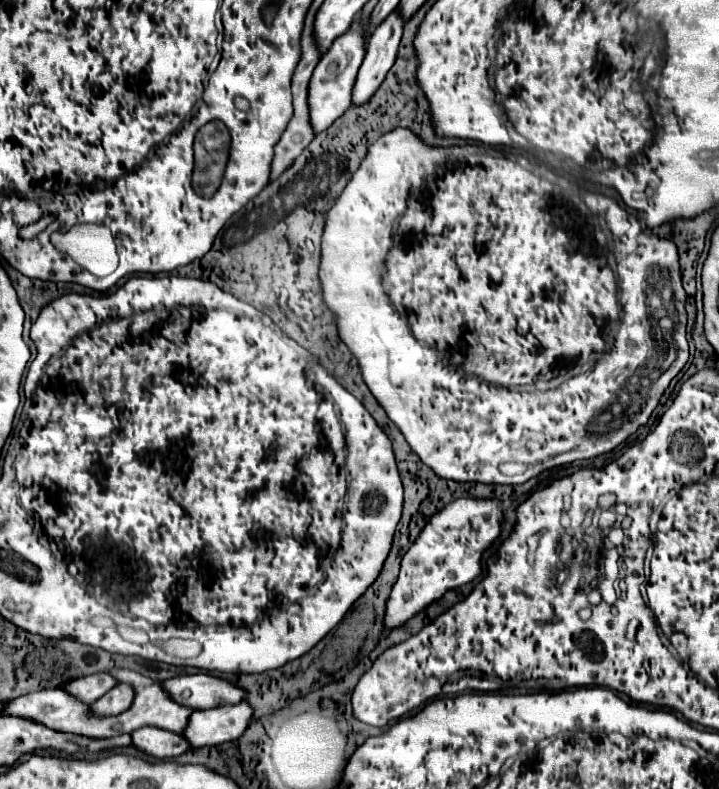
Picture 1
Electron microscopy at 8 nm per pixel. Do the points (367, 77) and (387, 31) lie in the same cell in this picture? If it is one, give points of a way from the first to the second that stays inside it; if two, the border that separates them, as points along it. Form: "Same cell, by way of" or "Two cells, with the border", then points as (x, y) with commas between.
Same cell, by way of (373, 55)

